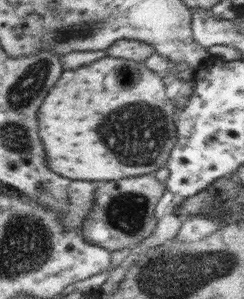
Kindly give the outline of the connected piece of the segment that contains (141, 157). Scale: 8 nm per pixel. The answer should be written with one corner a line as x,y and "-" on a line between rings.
102,58
78,70
68,70
48,92
40,108
38,132
46,148
46,162
54,172
72,180
120,180
128,176
154,174
166,166
176,145
176,104
166,96
161,74
147,69
140,61

